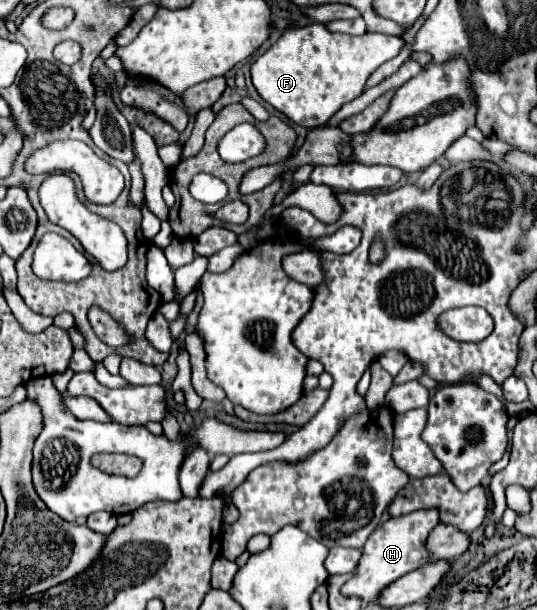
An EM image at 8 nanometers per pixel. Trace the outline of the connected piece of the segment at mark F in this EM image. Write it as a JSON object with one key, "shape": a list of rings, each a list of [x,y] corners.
{"shape":[[[312,23],[286,31],[266,53],[262,53],[250,67],[252,83],[260,97],[288,119],[306,129],[316,129],[322,127],[344,103],[360,97],[366,79],[382,63],[394,59],[404,45],[404,39],[394,35],[364,33],[354,37],[346,33],[330,33],[324,25]]]}

